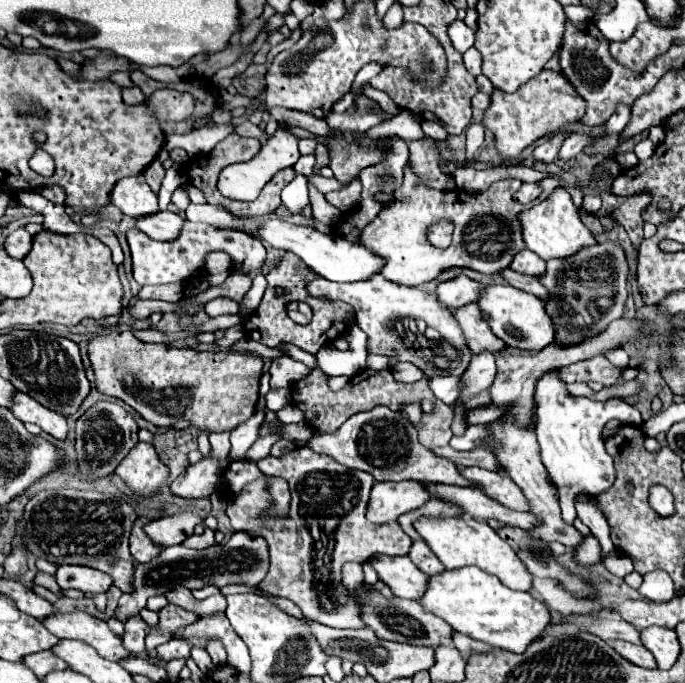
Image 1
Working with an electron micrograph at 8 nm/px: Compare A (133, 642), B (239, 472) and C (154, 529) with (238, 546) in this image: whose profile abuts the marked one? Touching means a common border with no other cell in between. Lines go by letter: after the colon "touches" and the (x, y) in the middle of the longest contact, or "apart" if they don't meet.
A: touches (130, 617)
B: apart
C: touches (172, 545)

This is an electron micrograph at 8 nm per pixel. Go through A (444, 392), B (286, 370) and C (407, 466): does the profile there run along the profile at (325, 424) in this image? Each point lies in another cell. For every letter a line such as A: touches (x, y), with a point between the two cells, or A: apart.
A: touches (430, 389)
B: touches (301, 378)
C: touches (361, 412)

